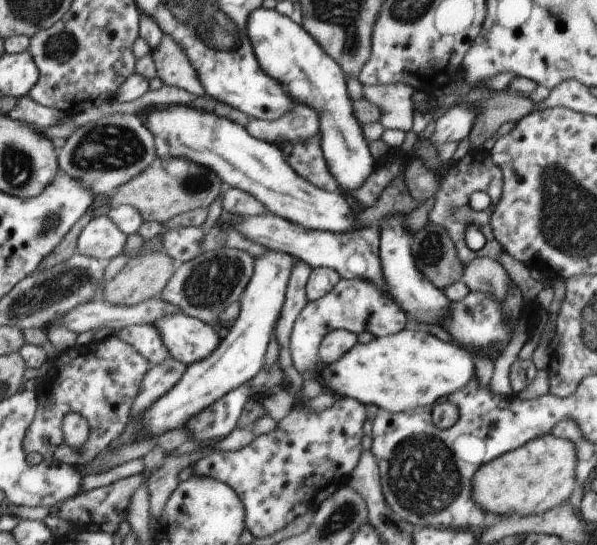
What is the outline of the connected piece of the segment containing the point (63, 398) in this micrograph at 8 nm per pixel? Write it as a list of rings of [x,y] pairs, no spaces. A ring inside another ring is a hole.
[[[117,334],[105,340],[75,346],[59,352],[50,362],[51,369],[36,390],[36,414],[23,440],[26,455],[38,453],[43,459],[63,462],[75,468],[93,461],[105,448],[111,447],[129,421],[131,404],[140,390],[140,383],[151,365],[133,346],[123,342]],[[69,412],[81,414],[89,424],[89,438],[83,448],[71,448],[63,442],[63,418]]]

